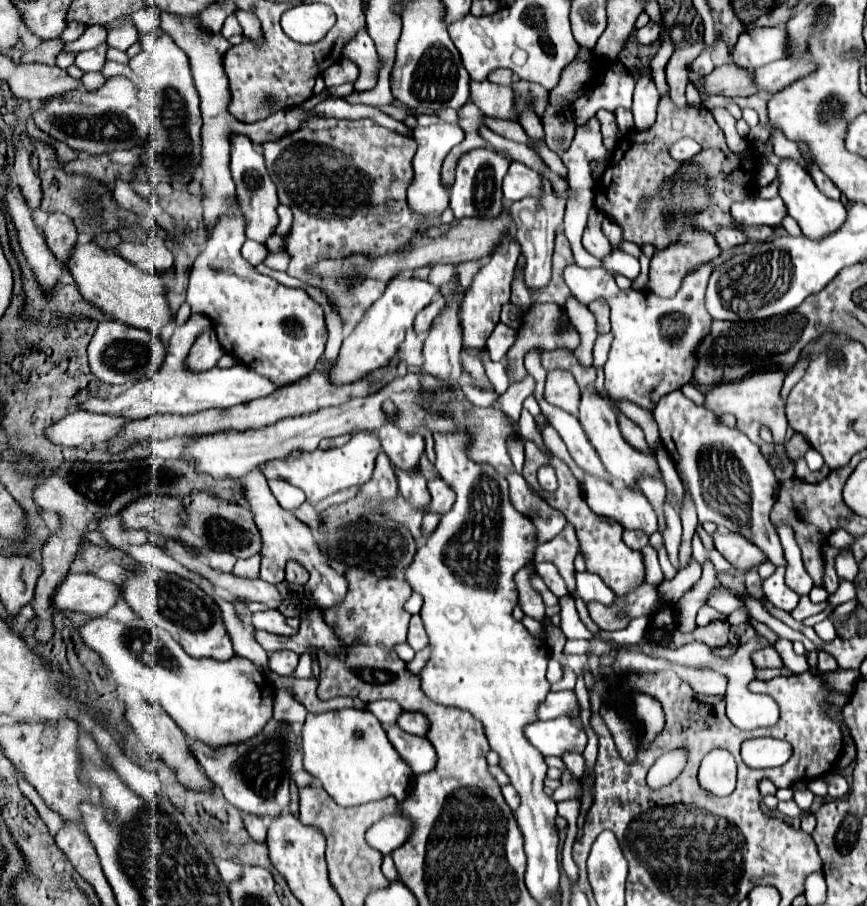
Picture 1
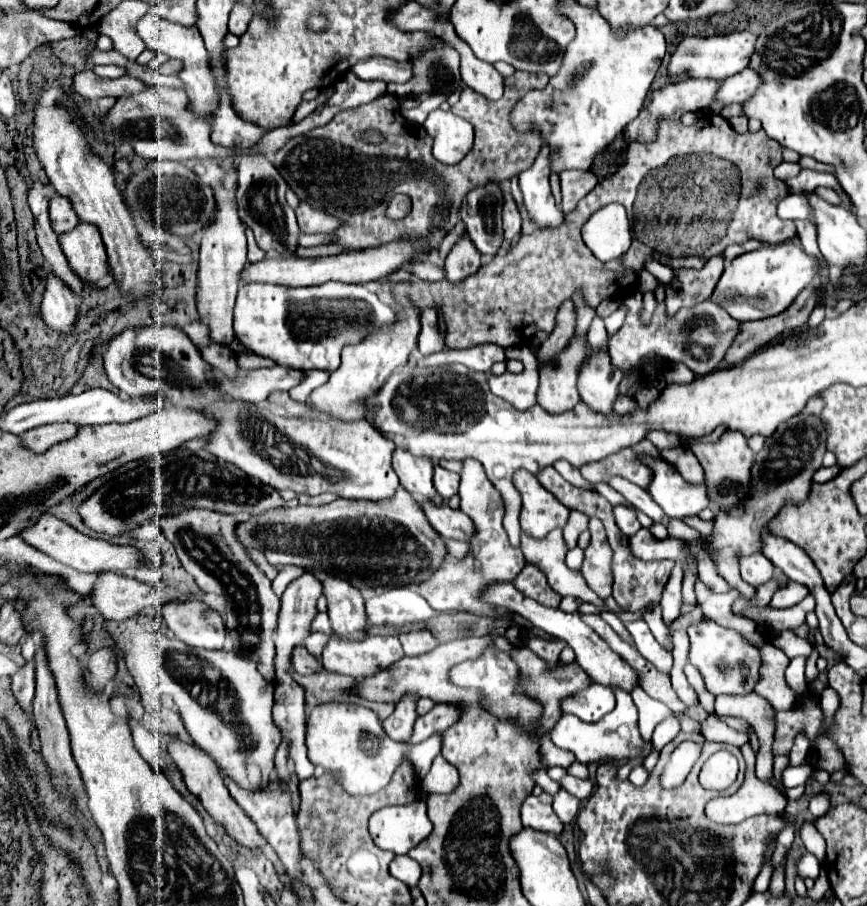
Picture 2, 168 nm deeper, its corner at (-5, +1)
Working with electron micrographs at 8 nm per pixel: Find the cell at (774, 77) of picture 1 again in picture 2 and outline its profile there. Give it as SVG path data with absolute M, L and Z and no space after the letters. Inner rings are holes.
M745 69L739 75L733 75L731 79L721 81L719 91L715 93L715 103L723 103L723 105L731 105L731 103L743 103L747 101L755 89L759 87L761 79L753 69Z

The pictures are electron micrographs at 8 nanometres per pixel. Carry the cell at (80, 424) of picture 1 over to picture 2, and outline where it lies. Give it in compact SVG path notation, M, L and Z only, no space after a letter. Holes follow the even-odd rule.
M55 423L55 425L43 425L43 427L35 427L23 433L21 437L21 445L33 453L43 453L49 447L53 447L59 441L71 439L75 433L79 431L77 425L73 423Z

